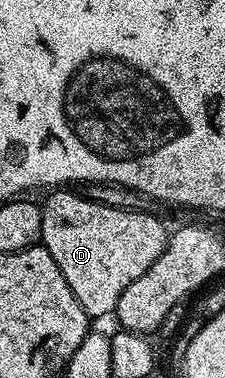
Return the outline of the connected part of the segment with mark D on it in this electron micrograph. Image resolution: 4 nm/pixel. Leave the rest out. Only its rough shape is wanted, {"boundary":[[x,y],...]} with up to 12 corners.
{"boundary":[[58,188],[41,245],[91,320],[166,247],[154,214]]}

